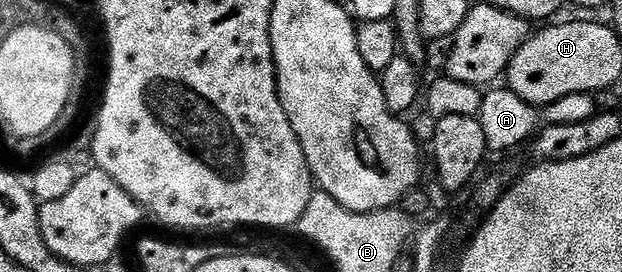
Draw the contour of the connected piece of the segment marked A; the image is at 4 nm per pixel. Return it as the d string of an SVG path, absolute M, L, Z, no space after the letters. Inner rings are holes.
M508 86L496 88L489 90L494 90L494 92L486 91L482 95L481 111L479 113L479 119L483 126L485 147L490 153L509 152L512 148L519 147L529 135L532 137L542 125L558 124L559 126L571 126L579 122L587 122L592 116L597 115L599 111L599 105L593 101L596 99L587 92L567 94L567 98L559 98L555 102L540 108L524 101Z

